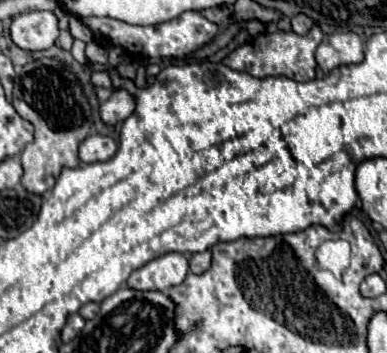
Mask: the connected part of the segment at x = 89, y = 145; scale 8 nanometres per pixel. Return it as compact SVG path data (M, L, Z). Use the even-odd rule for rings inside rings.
M89 135L81 145L79 145L79 157L83 163L97 163L97 161L107 161L115 155L117 143L111 137L105 135Z

